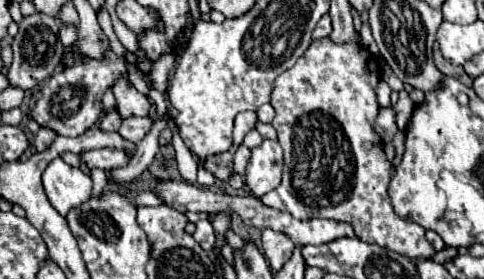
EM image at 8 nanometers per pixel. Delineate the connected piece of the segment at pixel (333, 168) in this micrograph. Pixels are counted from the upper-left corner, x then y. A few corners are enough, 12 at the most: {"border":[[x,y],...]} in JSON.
{"border":[[312,42],[276,78],[282,184],[260,200],[356,224],[412,260],[436,250],[394,212],[374,130],[380,66]]}

